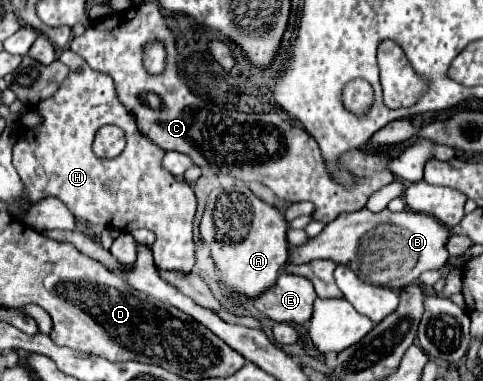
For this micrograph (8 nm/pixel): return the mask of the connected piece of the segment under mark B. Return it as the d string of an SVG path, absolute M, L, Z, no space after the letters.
M363 208L351 214L341 214L337 220L329 222L323 234L309 240L307 246L299 246L293 250L291 262L303 264L315 258L327 258L335 264L353 266L353 270L359 272L359 278L367 282L387 288L403 288L407 284L413 284L423 272L443 268L449 258L449 236L451 230L429 214L419 214L411 210L383 210L373 214Z

